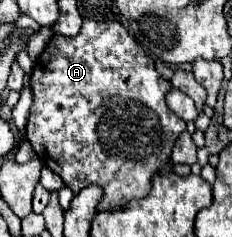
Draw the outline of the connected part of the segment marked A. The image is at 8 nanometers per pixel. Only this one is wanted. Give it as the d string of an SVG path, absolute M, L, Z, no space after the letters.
M83 19L81 31L75 37L55 33L35 61L31 89L33 105L25 131L39 161L59 173L73 193L93 183L101 185L101 205L109 211L121 209L131 199L141 199L149 193L151 177L169 161L179 133L185 131L185 121L181 121L165 101L165 95L173 89L171 81L157 73L153 59L119 21Z

